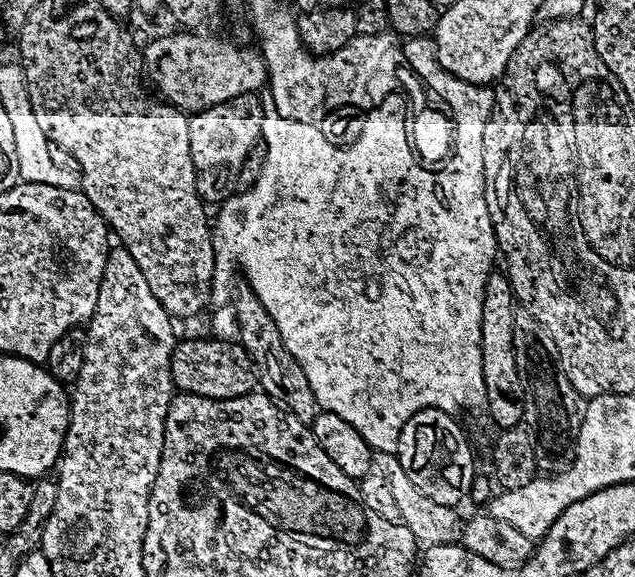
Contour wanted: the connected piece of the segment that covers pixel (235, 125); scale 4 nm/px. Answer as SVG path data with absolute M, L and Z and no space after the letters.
M259 93L234 96L222 104L195 111L189 117L190 156L194 160L196 187L201 202L222 204L237 193L236 185L238 172L242 172L242 160L246 160L246 152L250 152L250 148L261 141L260 125L263 119Z

